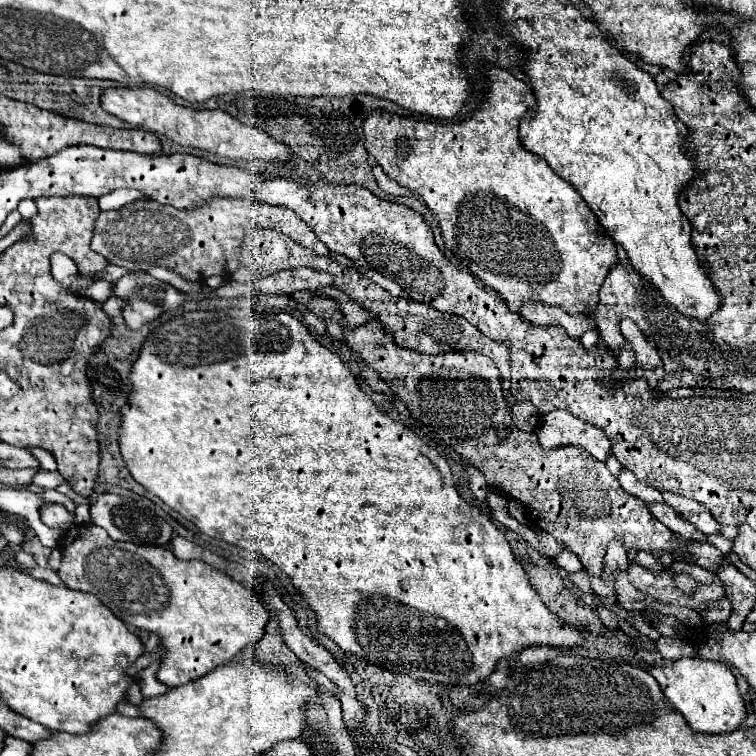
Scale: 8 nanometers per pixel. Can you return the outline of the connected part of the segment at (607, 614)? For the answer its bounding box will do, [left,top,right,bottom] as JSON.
[597,607,621,631]

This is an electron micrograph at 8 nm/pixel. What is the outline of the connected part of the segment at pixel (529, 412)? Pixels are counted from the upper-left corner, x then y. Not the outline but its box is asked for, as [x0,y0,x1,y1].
[512,403,540,431]

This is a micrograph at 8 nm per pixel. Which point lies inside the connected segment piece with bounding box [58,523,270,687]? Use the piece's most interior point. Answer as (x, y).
(204, 618)

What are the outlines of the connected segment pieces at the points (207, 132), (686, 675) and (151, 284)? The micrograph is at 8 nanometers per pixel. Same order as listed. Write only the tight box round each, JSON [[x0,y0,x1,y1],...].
[[100,87,288,161],[648,659,746,733],[114,273,184,329]]

